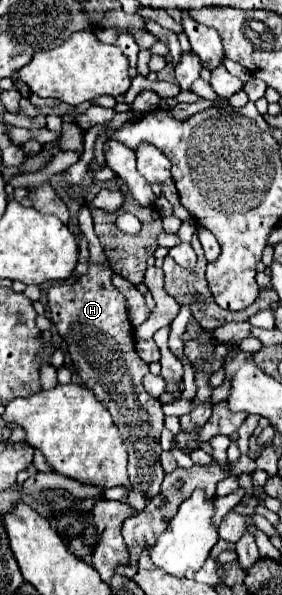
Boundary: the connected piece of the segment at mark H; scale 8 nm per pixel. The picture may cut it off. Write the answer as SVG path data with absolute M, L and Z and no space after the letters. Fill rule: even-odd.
M85 204L79 208L79 228L85 232L85 238L89 242L89 270L85 276L81 276L77 282L65 282L65 284L53 284L47 292L49 308L51 308L51 322L55 324L61 338L67 342L67 350L71 354L73 366L77 374L83 378L83 384L93 390L95 398L105 404L109 414L113 416L119 432L125 438L125 448L129 452L129 480L131 486L141 490L131 492L131 488L109 488L105 490L105 498L121 500L133 506L137 512L141 512L147 504L147 500L153 500L163 482L163 468L159 464L161 444L159 436L163 430L163 410L159 400L147 396L143 388L143 376L149 374L149 364L139 358L135 352L135 338L133 338L133 326L127 316L125 298L113 288L111 284L111 268L103 266L103 246L99 238L93 232L93 220L91 212Z

